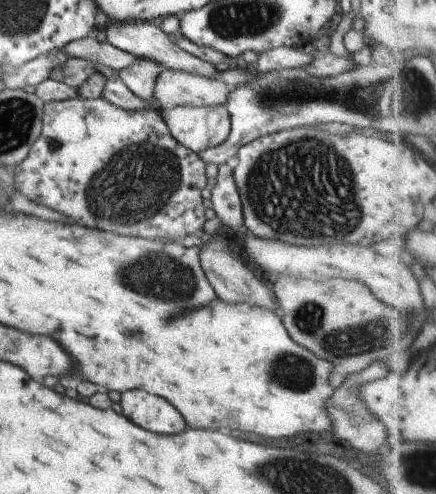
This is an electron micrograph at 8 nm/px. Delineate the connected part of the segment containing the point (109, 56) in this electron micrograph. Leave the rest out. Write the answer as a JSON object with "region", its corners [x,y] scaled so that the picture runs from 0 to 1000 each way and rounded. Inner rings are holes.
{"region":[[[209,69],[188,79],[170,81],[167,85],[156,87],[156,91],[147,93],[144,97],[124,103],[138,103],[144,109],[151,109],[156,117],[179,117],[181,121],[200,121],[202,126],[213,126],[216,130],[229,128],[229,132],[239,132],[239,136],[252,136],[252,140],[257,140],[264,148],[282,136],[296,134],[298,130],[307,130],[307,123],[312,123],[314,117],[307,115],[300,107],[280,103],[278,99],[271,99],[259,91],[252,91],[252,87],[248,85],[225,83]]]}

